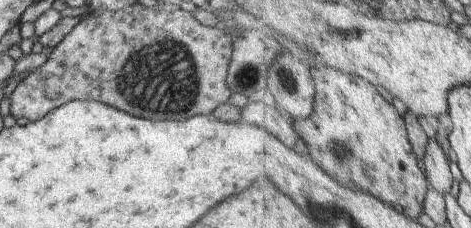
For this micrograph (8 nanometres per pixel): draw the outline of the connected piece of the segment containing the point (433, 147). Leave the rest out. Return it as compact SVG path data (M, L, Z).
M431 139L424 157L425 174L430 185L440 193L450 193L454 185L454 177L450 171L450 159L442 151L436 140Z

